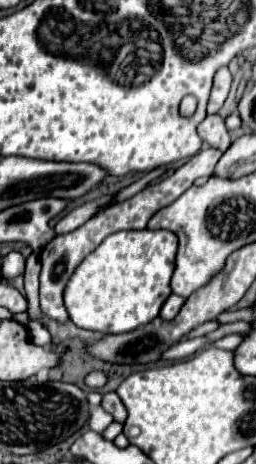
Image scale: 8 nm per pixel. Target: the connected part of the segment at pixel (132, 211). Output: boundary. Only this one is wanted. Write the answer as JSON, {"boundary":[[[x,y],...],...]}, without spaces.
{"boundary":[[[218,148],[200,150],[184,166],[180,166],[170,178],[164,178],[158,184],[150,184],[142,192],[138,192],[136,196],[132,196],[130,200],[120,202],[120,204],[116,204],[112,208],[106,208],[104,212],[96,214],[94,218],[90,218],[80,228],[76,228],[76,230],[72,230],[68,234],[54,236],[44,246],[44,250],[40,252],[40,264],[42,264],[42,270],[40,270],[40,308],[42,308],[42,312],[48,318],[52,318],[52,320],[56,320],[60,324],[66,324],[70,320],[70,316],[68,316],[66,306],[64,306],[64,290],[66,290],[66,284],[68,284],[70,276],[80,266],[80,262],[92,250],[96,250],[98,244],[102,244],[102,240],[106,236],[110,236],[114,232],[120,232],[120,230],[140,230],[140,228],[146,228],[146,222],[150,220],[150,216],[154,212],[158,212],[160,208],[168,206],[170,202],[174,202],[184,190],[188,190],[194,184],[196,178],[200,178],[200,176],[212,176],[214,164],[220,160],[220,156],[222,156],[222,152]]]}

